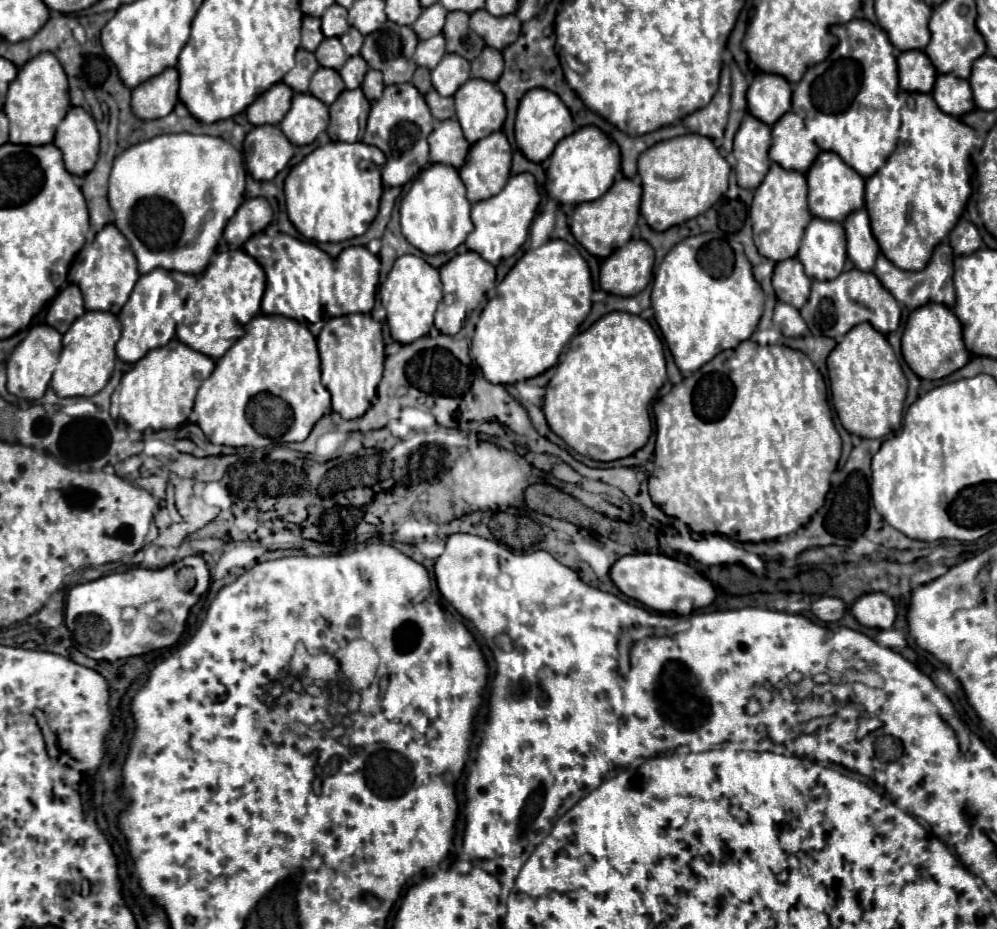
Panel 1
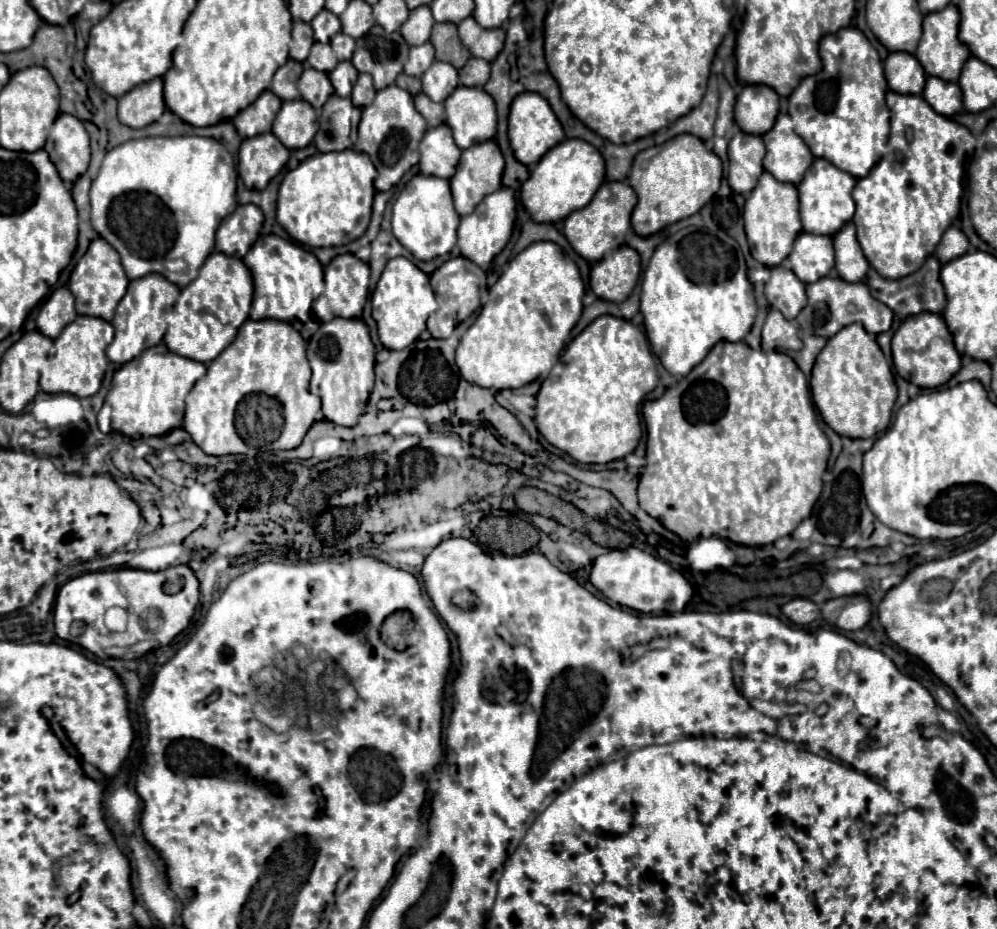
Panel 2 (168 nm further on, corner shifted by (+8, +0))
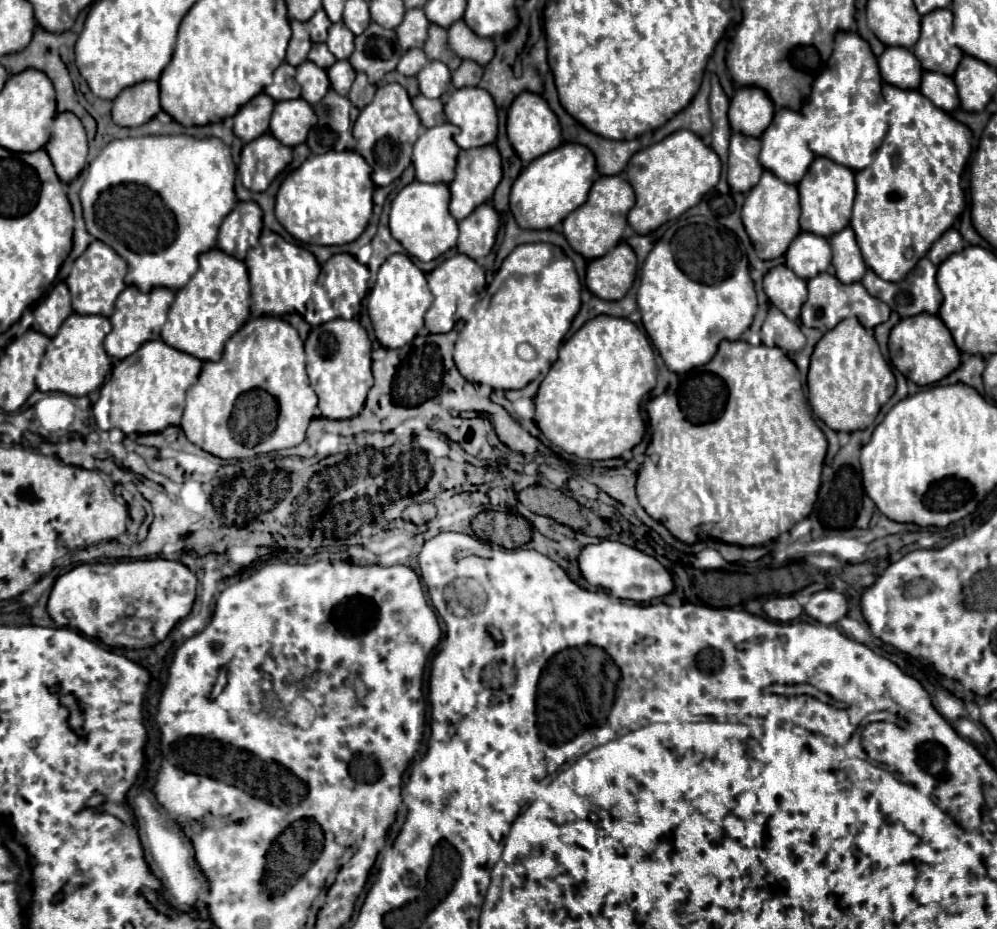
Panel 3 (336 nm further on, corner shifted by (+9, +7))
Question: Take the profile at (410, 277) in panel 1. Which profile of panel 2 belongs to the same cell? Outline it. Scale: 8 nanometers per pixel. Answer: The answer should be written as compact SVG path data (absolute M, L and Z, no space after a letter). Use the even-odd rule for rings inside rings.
M392 258L380 280L376 290L371 294L372 318L378 324L378 336L384 348L388 350L402 350L418 340L420 332L426 330L426 320L430 312L438 308L436 298L432 294L428 276L416 268L408 258Z

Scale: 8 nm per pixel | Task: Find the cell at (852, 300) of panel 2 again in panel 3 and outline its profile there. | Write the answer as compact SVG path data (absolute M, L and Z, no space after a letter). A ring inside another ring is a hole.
M819 273L817 277L807 281L807 289L809 289L809 297L801 309L801 323L805 327L815 327L821 331L829 331L833 329L843 317L857 317L861 321L863 327L873 329L879 323L885 323L889 319L889 307L883 305L883 301L871 297L861 283L851 283L845 285L841 281L837 281L835 275L829 273Z

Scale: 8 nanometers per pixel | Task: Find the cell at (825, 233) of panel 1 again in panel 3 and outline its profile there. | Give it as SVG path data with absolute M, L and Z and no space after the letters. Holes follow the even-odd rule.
M801 231L785 253L785 265L801 279L811 279L823 273L831 263L829 241L821 235Z

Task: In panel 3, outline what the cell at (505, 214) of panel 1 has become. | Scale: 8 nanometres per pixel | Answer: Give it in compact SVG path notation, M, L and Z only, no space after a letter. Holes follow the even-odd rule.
M491 201L479 205L469 217L459 221L459 241L457 251L471 257L481 259L487 257L495 245L499 231L499 213Z

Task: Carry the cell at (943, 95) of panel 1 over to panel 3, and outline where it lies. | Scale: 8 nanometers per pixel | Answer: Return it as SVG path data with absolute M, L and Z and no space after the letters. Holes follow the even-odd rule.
M927 73L921 79L919 91L939 109L951 113L959 107L959 95L955 89L953 77L947 77L943 73Z

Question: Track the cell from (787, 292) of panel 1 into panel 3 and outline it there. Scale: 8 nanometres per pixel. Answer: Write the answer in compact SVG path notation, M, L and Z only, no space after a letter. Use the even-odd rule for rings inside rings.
M787 265L773 267L763 279L763 291L771 305L781 309L791 321L799 319L803 301L807 299L807 281L797 277Z

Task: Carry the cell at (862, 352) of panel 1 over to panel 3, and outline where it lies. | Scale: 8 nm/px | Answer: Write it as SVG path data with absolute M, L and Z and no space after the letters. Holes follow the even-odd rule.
M847 317L815 345L807 387L815 415L833 431L859 431L875 421L879 409L895 393L895 375L883 359L871 331L867 331L857 317Z

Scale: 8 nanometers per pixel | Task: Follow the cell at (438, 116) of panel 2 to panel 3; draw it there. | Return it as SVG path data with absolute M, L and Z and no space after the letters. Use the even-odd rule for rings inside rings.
M421 93L413 97L413 107L419 113L419 119L425 127L435 127L445 123L445 113L443 113L443 101L441 99L429 99L423 97Z

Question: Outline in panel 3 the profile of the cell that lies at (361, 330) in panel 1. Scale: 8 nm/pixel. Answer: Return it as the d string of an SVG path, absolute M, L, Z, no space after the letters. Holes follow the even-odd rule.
M333 319L311 329L305 341L307 375L319 397L320 417L349 419L365 406L367 391L373 387L371 341L357 319Z

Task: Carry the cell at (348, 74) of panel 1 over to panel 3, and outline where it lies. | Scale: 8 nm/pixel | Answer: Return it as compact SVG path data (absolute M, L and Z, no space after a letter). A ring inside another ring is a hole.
M347 59L343 61L335 61L335 65L331 65L331 69L327 69L331 87L339 93L339 95L347 95L351 89L351 83L355 79L355 69L351 67L351 63Z

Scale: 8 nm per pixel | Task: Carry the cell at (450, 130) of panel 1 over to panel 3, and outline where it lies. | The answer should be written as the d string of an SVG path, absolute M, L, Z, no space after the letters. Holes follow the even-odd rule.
M451 123L425 129L413 149L415 179L423 183L451 183L455 177L455 157L459 147L453 141Z

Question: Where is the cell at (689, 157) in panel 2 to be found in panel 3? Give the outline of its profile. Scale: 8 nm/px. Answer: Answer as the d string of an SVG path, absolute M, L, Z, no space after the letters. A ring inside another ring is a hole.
M675 131L659 145L635 153L627 167L627 179L635 189L637 203L629 211L627 221L639 235L655 231L667 219L675 219L695 207L719 183L721 161L693 131Z

